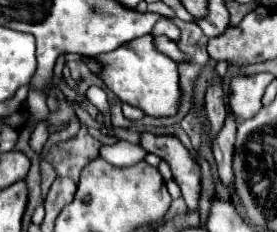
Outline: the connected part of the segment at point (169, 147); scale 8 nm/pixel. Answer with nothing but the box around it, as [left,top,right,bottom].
[140,133,200,211]

